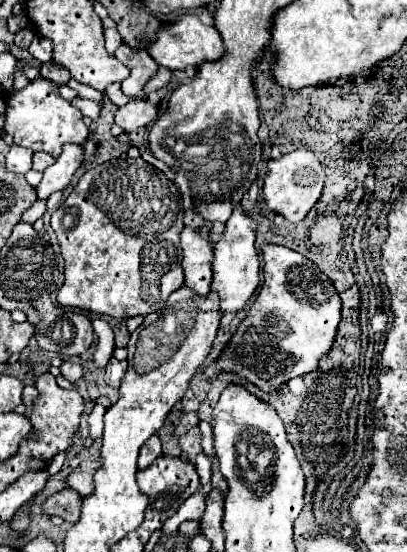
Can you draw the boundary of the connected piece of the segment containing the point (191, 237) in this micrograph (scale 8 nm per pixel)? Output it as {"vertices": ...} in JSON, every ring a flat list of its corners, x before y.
{"vertices":[[184,227,180,233,182,249,184,249,184,275,186,287,196,291,198,295,206,295,212,283,212,261,214,261,214,245,210,241,210,227]]}

